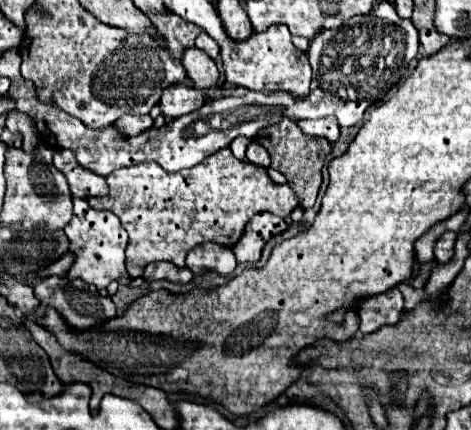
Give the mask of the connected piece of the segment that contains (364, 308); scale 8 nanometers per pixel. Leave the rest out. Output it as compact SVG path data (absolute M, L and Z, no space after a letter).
M392 288L388 292L369 296L356 303L359 310L359 331L370 334L384 324L396 324L404 310L404 299L399 288Z

